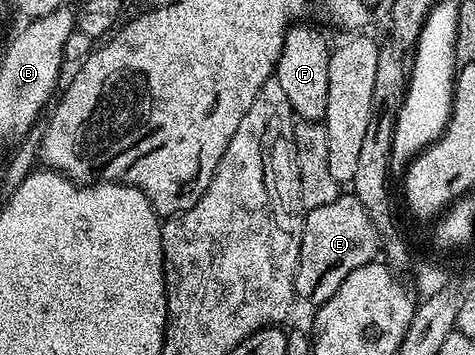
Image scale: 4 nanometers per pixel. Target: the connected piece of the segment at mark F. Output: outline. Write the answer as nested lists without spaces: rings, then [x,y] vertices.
[[[304,26],[289,27],[274,77],[286,92],[286,101],[290,101],[293,116],[319,123],[326,113],[326,97],[330,89],[330,46],[322,32]]]

